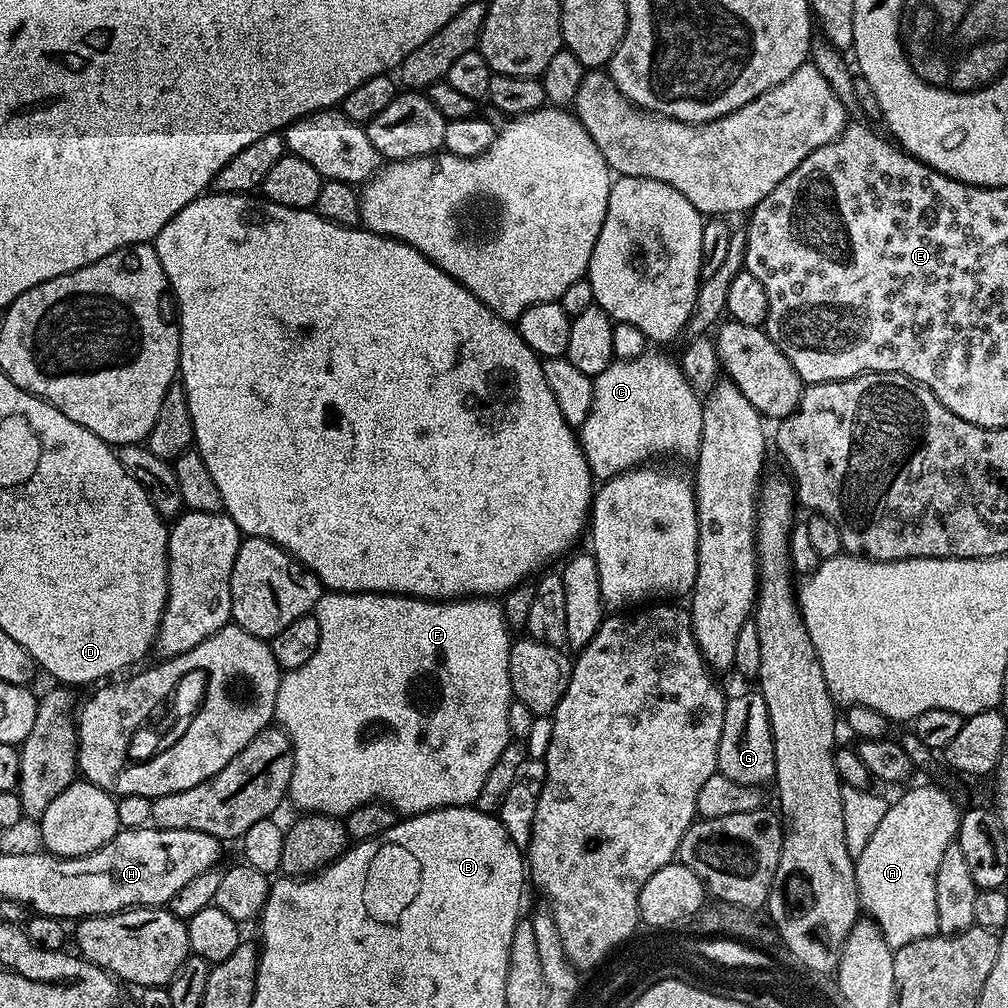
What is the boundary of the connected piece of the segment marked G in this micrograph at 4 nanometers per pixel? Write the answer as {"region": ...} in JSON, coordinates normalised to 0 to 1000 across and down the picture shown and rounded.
{"region":[[[752,685],[734,687],[723,693],[718,700],[716,712],[716,732],[712,736],[712,752],[710,760],[713,769],[728,772],[728,776],[736,776],[747,780],[758,780],[770,768],[768,752],[768,736],[766,721],[760,704],[760,696]]]}

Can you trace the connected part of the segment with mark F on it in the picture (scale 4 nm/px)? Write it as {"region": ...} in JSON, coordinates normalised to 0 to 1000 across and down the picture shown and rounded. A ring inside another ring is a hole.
{"region":[[[325,585],[318,590],[316,597],[313,601],[312,609],[315,613],[315,621],[317,622],[315,645],[309,651],[308,657],[304,657],[302,660],[296,661],[287,667],[282,667],[279,670],[278,680],[276,681],[276,691],[273,693],[273,717],[286,727],[286,731],[290,737],[290,743],[292,744],[292,764],[288,772],[285,793],[287,795],[291,794],[298,802],[296,803],[297,805],[323,808],[336,812],[340,812],[351,804],[355,804],[355,800],[359,800],[360,798],[383,798],[387,802],[392,802],[394,807],[400,808],[402,811],[414,810],[416,806],[430,806],[433,802],[455,802],[457,800],[471,799],[474,788],[478,784],[478,776],[482,776],[482,768],[486,768],[486,763],[490,760],[490,756],[494,756],[494,748],[498,748],[498,744],[502,744],[502,740],[506,737],[506,731],[504,729],[504,705],[510,691],[508,689],[508,682],[506,681],[506,665],[504,664],[506,624],[504,618],[500,616],[499,602],[488,593],[419,595],[415,591],[395,591],[392,587],[331,587]],[[377,717],[381,717],[385,721],[385,727],[382,730],[373,730],[370,734],[361,734],[361,725],[368,718]]]}

